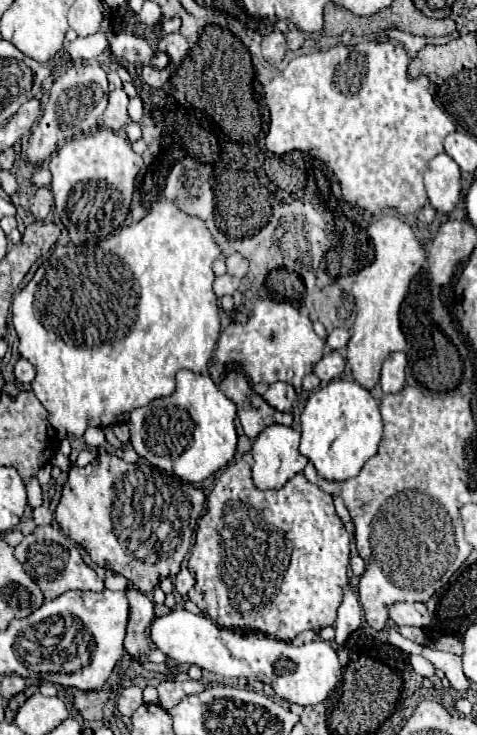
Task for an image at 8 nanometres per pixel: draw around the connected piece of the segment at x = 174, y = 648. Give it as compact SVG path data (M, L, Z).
M173 610L151 624L151 640L171 660L197 664L199 668L223 678L259 680L275 690L277 696L299 704L315 706L323 702L341 678L341 662L331 642L321 638L293 646L291 642L277 640L265 634L233 632L217 626L207 616L195 616L187 610Z

